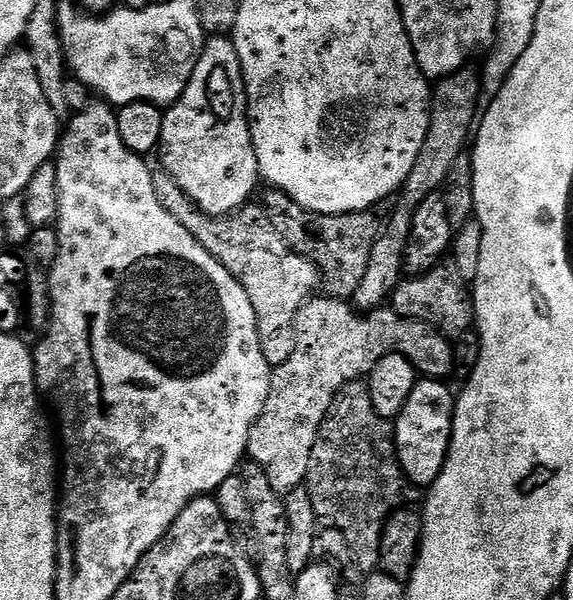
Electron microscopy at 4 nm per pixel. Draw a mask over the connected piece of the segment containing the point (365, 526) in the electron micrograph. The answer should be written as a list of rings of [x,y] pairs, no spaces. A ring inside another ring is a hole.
[[[351,383],[341,389],[324,419],[312,447],[312,459],[306,472],[304,487],[312,495],[312,507],[319,522],[344,535],[348,551],[352,551],[354,569],[359,574],[369,575],[379,568],[378,560],[382,554],[380,539],[386,521],[392,514],[403,508],[408,490],[406,472],[398,458],[398,443],[394,440],[394,425],[381,417],[372,407],[370,386],[366,383]]]

